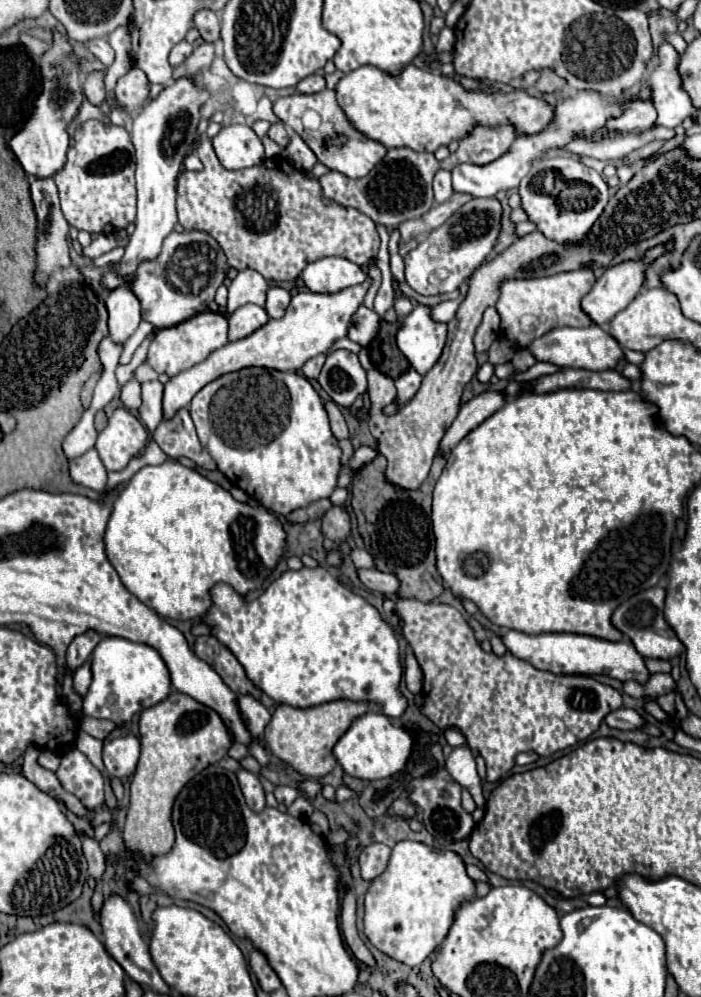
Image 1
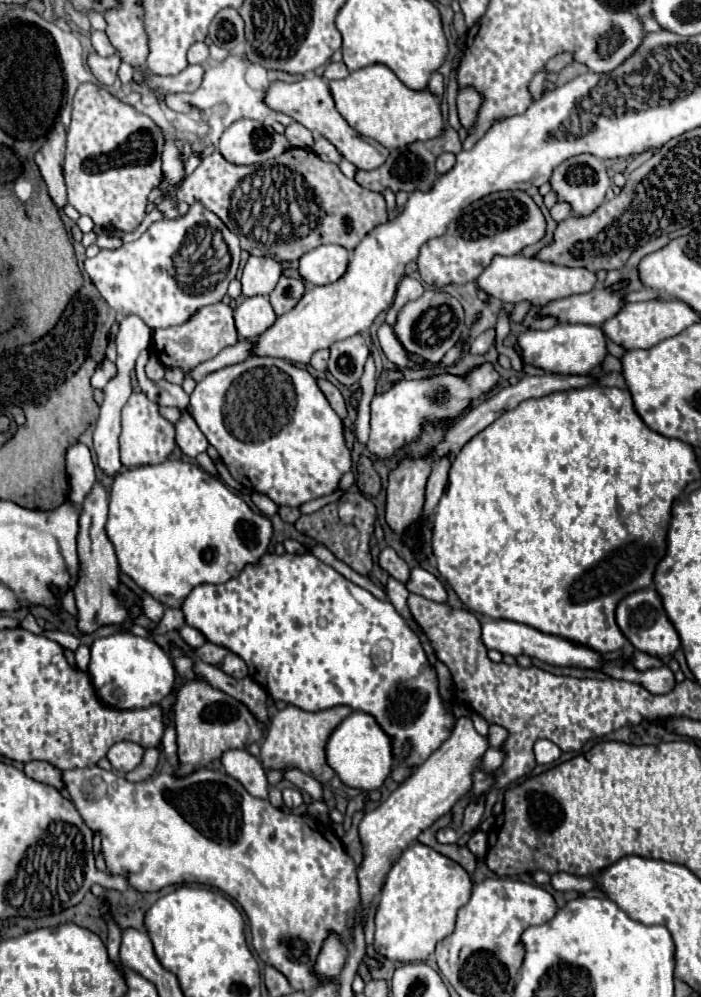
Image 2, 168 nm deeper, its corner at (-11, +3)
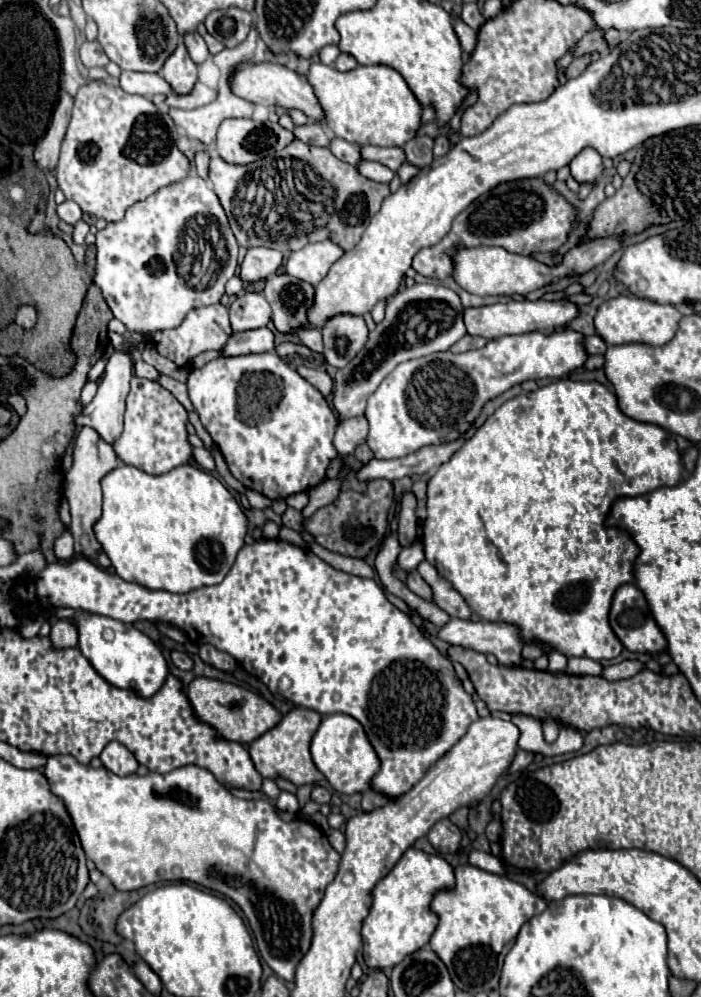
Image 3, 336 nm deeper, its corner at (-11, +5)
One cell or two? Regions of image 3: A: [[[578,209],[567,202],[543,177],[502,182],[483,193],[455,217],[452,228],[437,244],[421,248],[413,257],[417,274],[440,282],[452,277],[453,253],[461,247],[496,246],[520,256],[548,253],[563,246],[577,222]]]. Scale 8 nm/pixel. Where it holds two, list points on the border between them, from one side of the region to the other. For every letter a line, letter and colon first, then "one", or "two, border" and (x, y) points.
A: one

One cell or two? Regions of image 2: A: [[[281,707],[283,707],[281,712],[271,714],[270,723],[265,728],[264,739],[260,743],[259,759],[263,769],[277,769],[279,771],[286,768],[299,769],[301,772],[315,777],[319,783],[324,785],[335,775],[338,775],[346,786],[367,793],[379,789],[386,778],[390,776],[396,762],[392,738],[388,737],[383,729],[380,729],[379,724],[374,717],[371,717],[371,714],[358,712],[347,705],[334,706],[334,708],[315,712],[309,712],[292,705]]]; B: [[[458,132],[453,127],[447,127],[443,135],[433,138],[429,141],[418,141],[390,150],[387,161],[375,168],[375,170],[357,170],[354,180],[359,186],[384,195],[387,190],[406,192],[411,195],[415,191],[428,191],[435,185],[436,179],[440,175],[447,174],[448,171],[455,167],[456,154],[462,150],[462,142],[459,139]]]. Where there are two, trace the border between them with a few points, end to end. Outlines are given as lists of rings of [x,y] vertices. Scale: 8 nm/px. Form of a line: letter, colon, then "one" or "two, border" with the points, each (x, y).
A: two, border (356, 711), (349, 713), (334, 728), (326, 741), (326, 761), (336, 774)
B: two, border (455, 155), (445, 151), (435, 161), (436, 171), (440, 174)

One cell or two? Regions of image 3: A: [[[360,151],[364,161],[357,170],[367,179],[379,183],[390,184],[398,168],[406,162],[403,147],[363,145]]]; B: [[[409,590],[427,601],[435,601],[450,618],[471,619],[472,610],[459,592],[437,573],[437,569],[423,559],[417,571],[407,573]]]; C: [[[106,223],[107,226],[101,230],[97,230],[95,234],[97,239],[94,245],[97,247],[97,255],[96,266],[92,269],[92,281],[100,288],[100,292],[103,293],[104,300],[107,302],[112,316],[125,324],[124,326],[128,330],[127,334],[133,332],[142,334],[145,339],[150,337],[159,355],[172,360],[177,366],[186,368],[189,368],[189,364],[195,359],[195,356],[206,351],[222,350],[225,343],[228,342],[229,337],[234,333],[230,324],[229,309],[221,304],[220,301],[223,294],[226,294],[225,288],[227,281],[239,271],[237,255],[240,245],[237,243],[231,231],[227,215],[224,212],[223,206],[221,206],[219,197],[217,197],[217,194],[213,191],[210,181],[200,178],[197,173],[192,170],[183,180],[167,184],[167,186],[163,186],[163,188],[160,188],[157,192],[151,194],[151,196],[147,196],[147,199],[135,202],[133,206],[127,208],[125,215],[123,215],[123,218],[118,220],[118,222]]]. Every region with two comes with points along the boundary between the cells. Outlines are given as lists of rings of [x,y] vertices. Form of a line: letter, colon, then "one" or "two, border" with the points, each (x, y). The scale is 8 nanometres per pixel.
A: two, border (364, 161), (379, 161), (395, 173)
B: two, border (418, 570), (418, 573), (430, 587), (434, 600)
C: two, border (219, 303), (194, 307), (175, 327), (158, 329), (149, 336)

